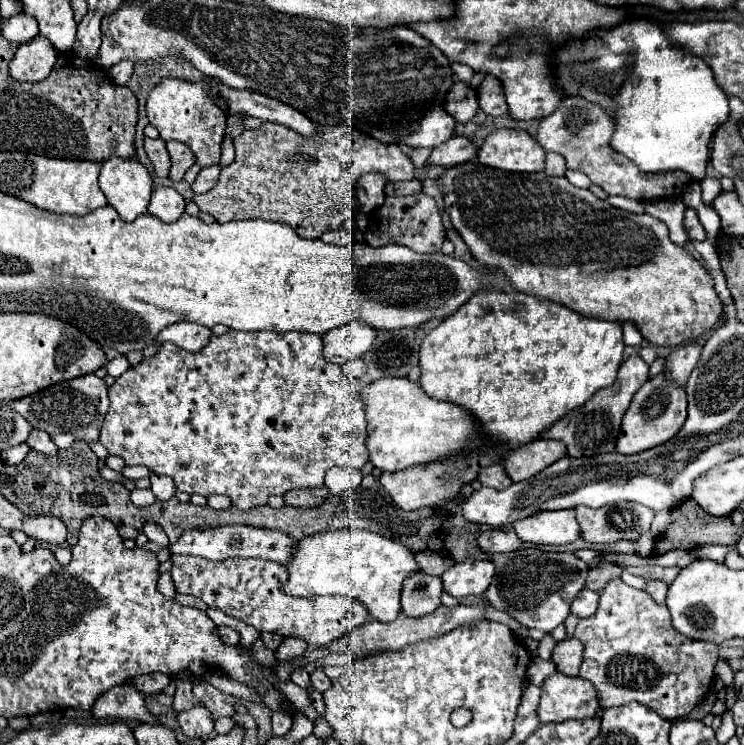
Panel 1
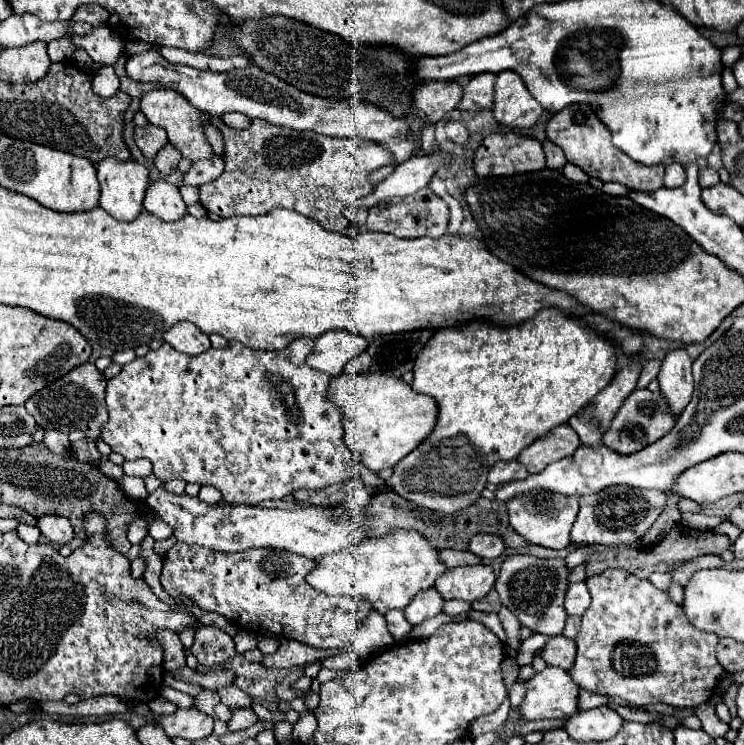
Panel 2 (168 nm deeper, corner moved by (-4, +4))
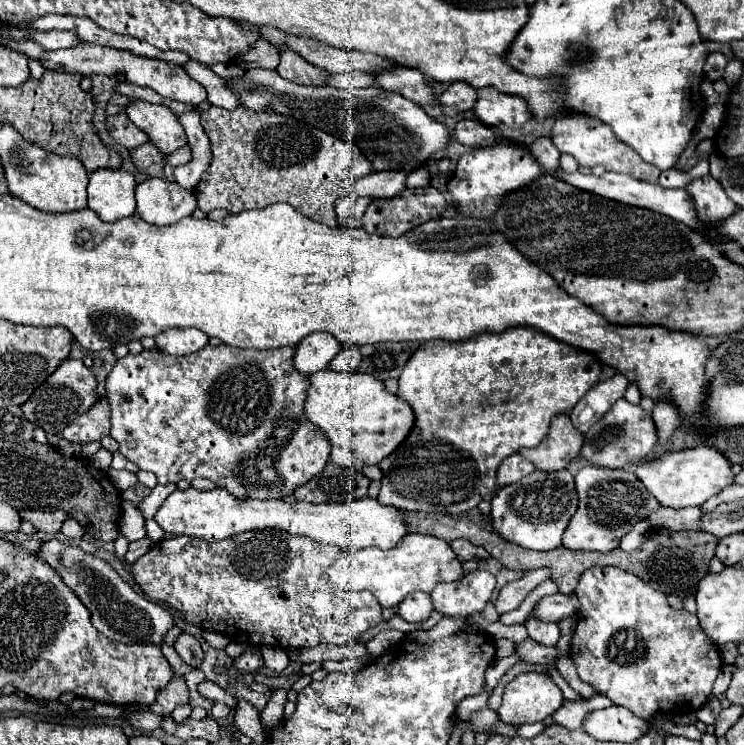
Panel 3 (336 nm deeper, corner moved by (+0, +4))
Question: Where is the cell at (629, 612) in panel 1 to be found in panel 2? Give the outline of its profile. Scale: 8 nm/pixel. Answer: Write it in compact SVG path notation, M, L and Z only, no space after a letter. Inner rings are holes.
M610 568L588 576L586 586L592 604L582 616L582 628L576 636L578 654L570 668L570 676L578 686L604 696L620 696L632 706L668 704L676 708L696 708L712 698L716 682L724 672L716 660L718 636L694 628L686 620L684 608L674 604L666 592L658 590L650 580L642 580L626 570Z

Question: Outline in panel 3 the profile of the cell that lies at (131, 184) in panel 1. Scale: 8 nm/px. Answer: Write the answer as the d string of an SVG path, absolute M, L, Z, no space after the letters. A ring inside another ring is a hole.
M106 168L96 170L90 174L88 182L88 208L94 210L104 222L116 222L128 218L136 212L134 188L136 188L136 178L126 170L106 170Z

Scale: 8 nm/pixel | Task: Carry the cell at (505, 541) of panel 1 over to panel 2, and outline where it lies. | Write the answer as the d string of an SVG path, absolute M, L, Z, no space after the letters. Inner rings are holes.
M476 534L470 544L468 544L468 550L480 558L488 558L488 560L494 560L498 558L506 546L504 542L498 538L498 536L492 536L492 534Z

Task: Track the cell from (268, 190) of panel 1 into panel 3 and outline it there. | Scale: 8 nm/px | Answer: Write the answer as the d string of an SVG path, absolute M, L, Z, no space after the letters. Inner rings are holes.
M210 106L200 114L200 118L202 128L212 142L212 162L194 192L198 198L198 208L206 214L216 208L236 214L252 208L264 208L274 202L288 202L310 220L334 228L334 224L338 224L334 202L342 196L350 196L356 180L372 172L370 160L350 142L274 112L246 112L242 106L228 112L224 108Z

